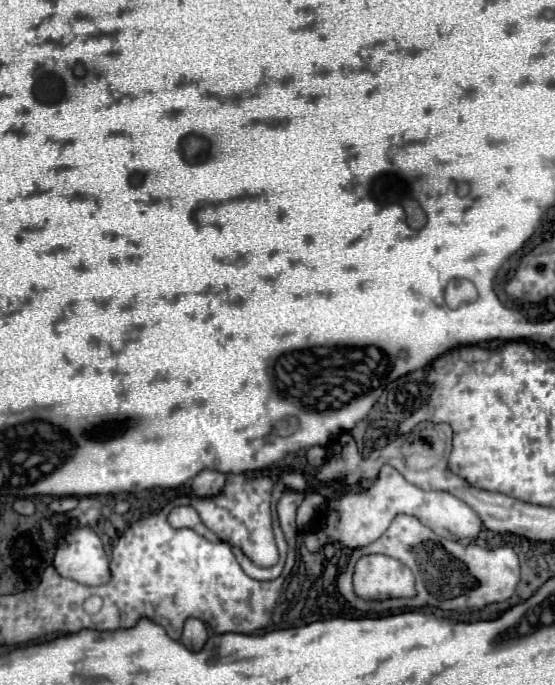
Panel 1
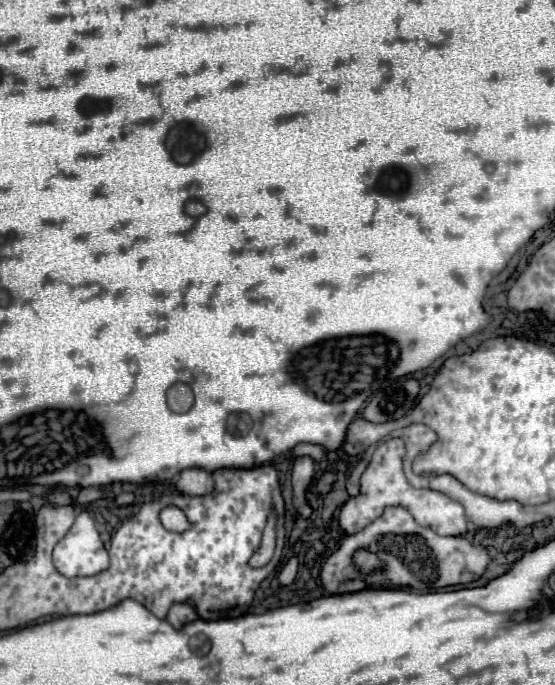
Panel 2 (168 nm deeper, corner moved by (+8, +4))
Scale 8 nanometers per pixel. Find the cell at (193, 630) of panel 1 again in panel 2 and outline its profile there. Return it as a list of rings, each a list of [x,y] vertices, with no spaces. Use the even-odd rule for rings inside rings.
[[[176,603],[176,605],[172,605],[172,609],[168,611],[168,617],[166,617],[166,621],[174,629],[182,629],[186,623],[192,623],[196,619],[198,619],[198,615],[196,615],[194,607],[188,605],[188,603]]]

